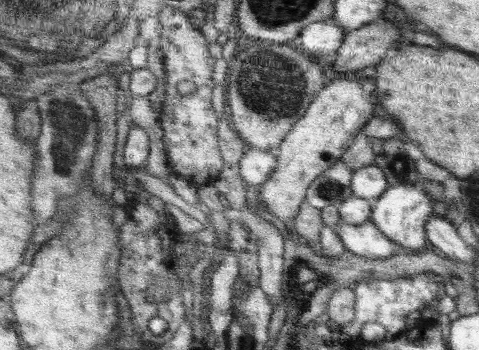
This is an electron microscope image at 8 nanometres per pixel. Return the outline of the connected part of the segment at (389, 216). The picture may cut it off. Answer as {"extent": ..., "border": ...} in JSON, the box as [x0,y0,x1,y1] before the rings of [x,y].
{"extent":[369,185,432,252],"border":[[[396,185],[389,187],[373,203],[369,220],[375,222],[387,237],[398,242],[405,252],[416,251],[426,243],[426,223],[431,219],[432,213],[432,201],[428,195],[418,191],[414,185]]]}

